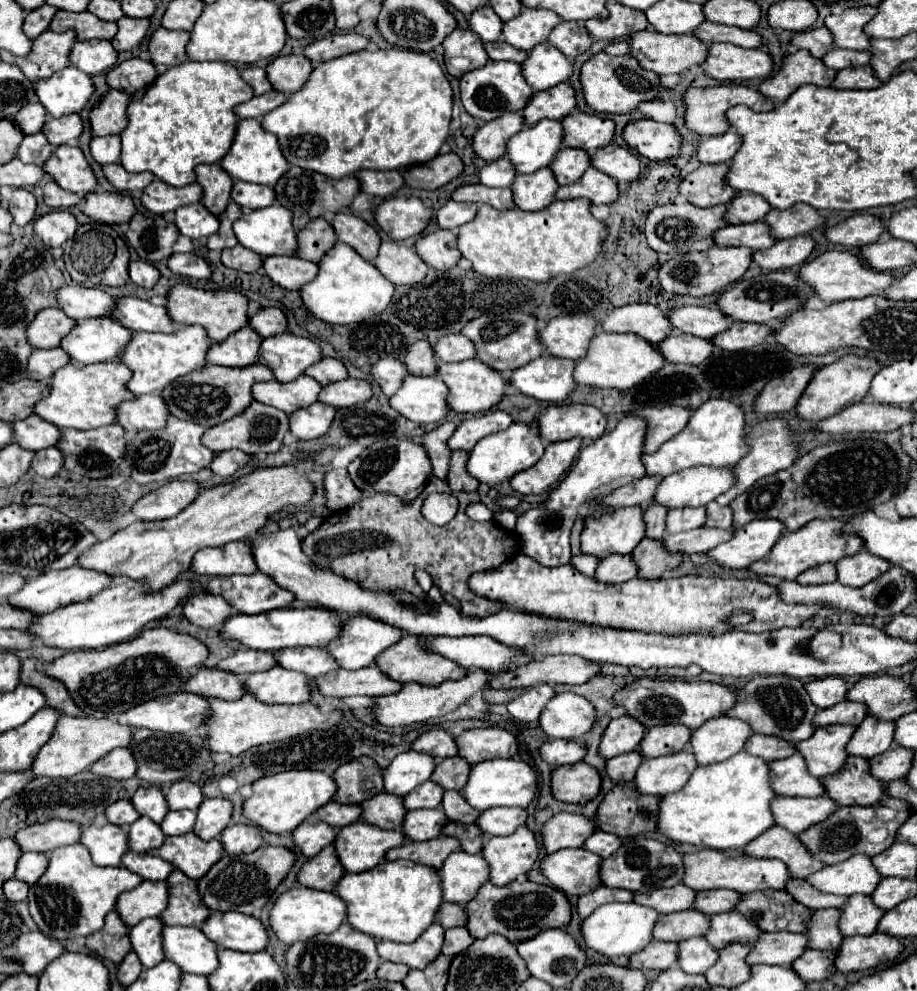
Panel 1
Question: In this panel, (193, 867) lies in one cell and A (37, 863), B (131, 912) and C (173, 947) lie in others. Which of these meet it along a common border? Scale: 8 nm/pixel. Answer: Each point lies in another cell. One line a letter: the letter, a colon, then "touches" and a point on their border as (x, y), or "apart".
A: apart
B: apart
C: apart

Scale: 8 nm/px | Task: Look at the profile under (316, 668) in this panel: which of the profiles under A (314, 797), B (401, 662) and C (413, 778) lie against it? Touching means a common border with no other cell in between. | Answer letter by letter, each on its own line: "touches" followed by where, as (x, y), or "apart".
A: apart
B: apart
C: apart

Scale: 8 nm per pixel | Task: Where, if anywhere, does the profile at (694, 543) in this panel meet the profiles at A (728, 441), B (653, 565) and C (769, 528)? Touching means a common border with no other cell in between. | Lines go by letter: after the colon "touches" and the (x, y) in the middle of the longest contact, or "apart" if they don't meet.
A: apart
B: touches (669, 549)
C: touches (723, 541)

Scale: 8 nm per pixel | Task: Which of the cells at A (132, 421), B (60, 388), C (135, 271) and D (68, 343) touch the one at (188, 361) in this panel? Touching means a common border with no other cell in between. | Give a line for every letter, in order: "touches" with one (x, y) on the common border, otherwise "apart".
A: touches (148, 393)
B: touches (129, 379)
C: apart
D: touches (124, 347)

